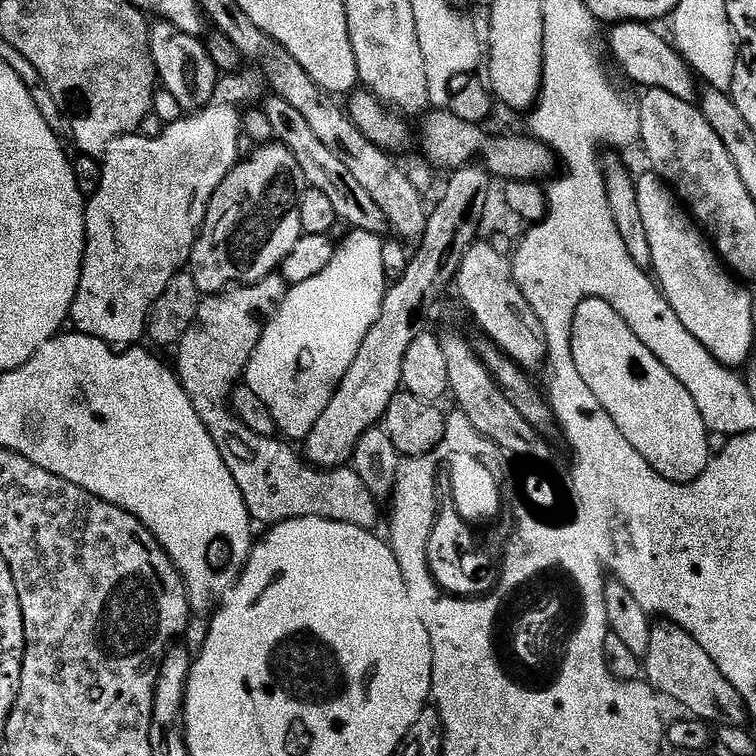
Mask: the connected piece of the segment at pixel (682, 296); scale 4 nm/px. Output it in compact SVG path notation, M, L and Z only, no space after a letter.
M645 170L640 177L635 177L634 183L638 194L638 210L642 213L642 227L646 229L646 242L650 242L651 271L658 281L660 291L664 293L669 306L682 322L682 326L686 326L693 340L702 341L717 360L729 366L743 365L750 355L748 347L752 344L752 300L748 297L747 290L731 280L733 277L729 269L716 255L696 221L678 203L678 197L668 181L663 180L657 172Z

